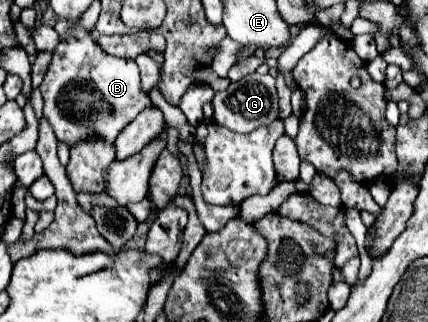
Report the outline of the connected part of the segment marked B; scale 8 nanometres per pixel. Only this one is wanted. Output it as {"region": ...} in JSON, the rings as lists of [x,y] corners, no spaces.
{"region":[[[71,22],[69,32],[59,38],[61,42],[53,50],[53,60],[41,84],[45,102],[43,116],[53,126],[57,140],[67,146],[91,134],[99,134],[107,142],[113,142],[143,108],[151,106],[149,96],[141,92],[135,60],[109,56],[101,50],[93,34],[77,22]]]}

